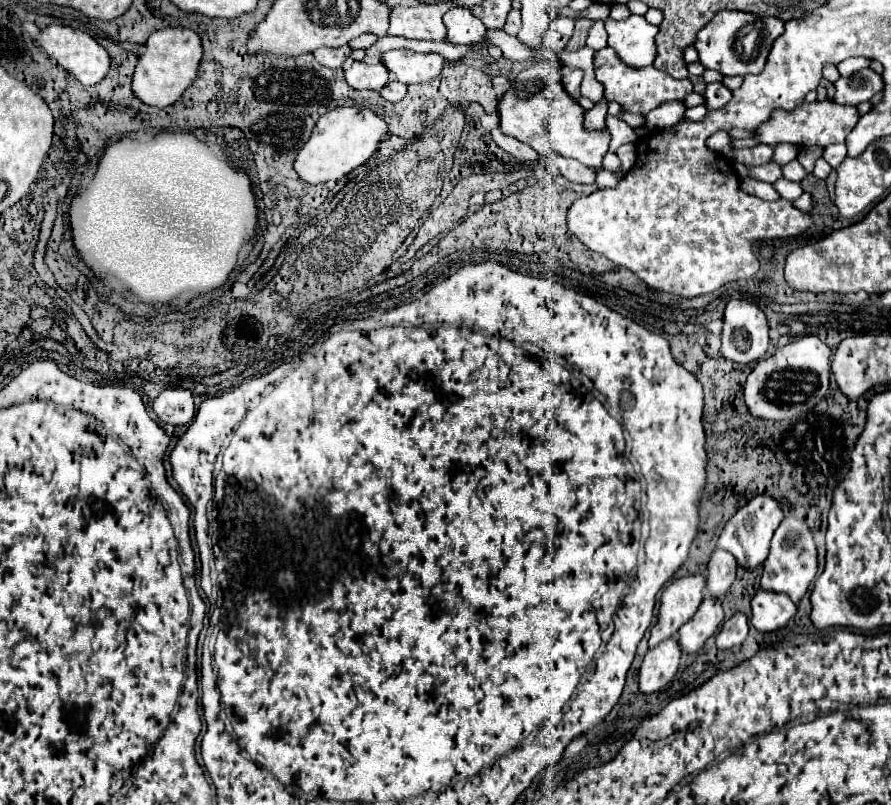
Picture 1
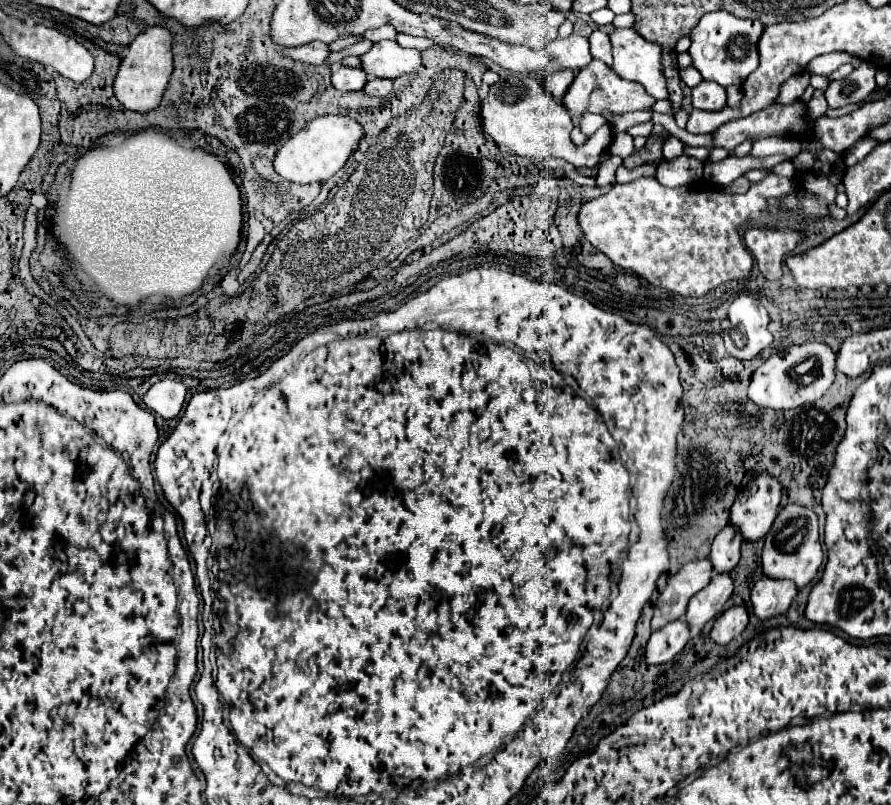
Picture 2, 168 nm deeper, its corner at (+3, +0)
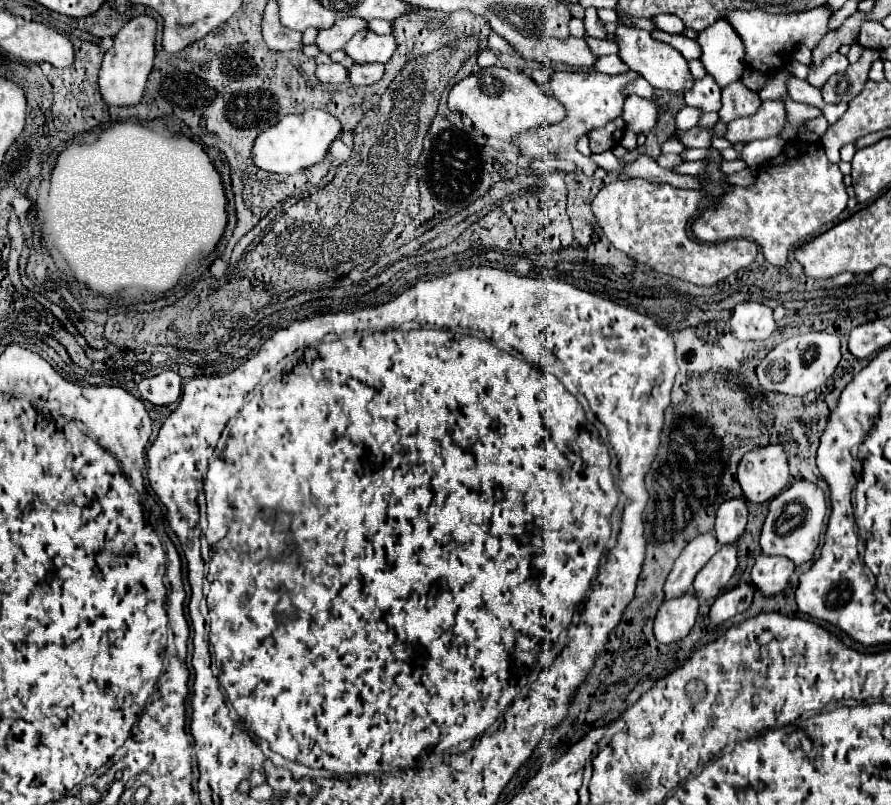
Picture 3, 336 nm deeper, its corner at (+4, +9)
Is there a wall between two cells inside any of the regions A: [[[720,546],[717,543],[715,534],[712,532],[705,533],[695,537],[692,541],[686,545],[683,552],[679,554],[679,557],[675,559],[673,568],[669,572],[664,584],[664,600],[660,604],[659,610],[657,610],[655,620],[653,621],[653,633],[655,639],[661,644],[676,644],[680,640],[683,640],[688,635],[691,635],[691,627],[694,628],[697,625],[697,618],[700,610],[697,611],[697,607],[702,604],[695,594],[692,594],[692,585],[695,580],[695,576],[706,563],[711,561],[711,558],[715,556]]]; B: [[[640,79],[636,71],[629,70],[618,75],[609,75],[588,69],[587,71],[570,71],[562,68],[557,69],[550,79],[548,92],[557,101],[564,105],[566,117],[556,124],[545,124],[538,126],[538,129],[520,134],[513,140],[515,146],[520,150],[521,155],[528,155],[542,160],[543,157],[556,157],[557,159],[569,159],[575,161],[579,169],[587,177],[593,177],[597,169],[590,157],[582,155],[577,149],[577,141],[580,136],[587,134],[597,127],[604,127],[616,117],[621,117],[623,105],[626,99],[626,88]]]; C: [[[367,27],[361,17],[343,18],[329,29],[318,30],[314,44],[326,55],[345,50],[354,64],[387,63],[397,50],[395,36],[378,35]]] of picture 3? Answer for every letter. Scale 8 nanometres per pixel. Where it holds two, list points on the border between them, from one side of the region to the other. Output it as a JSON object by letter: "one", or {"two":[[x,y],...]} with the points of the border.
{"A":{"two":[[690,591],[676,596],[663,601]]},"B":"one","C":{"two":[[367,30],[364,29],[357,32],[343,46],[344,49]]}}

